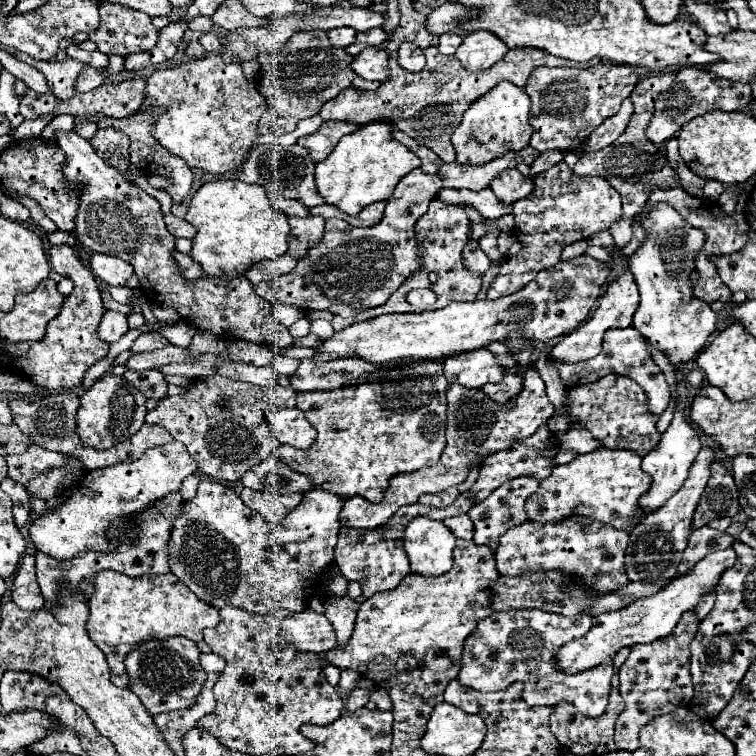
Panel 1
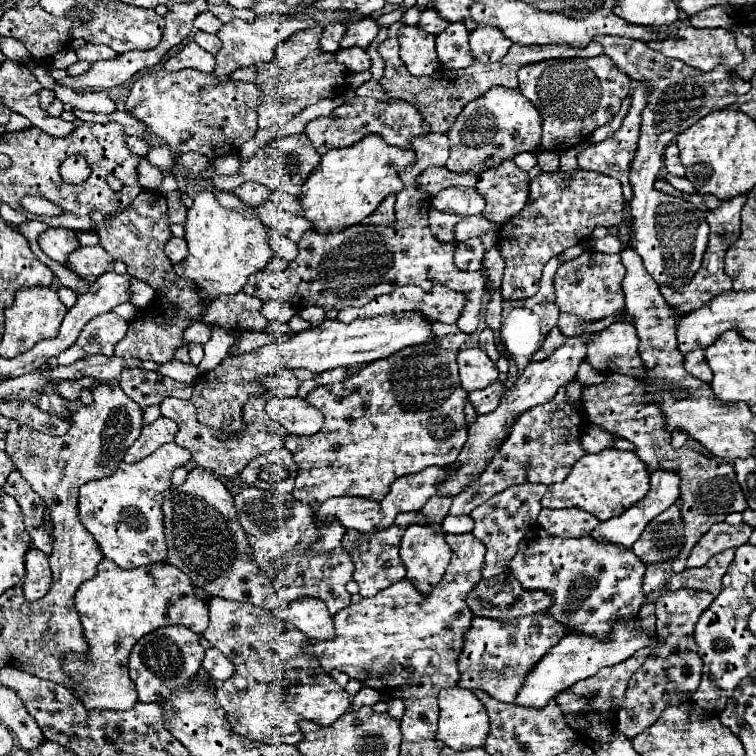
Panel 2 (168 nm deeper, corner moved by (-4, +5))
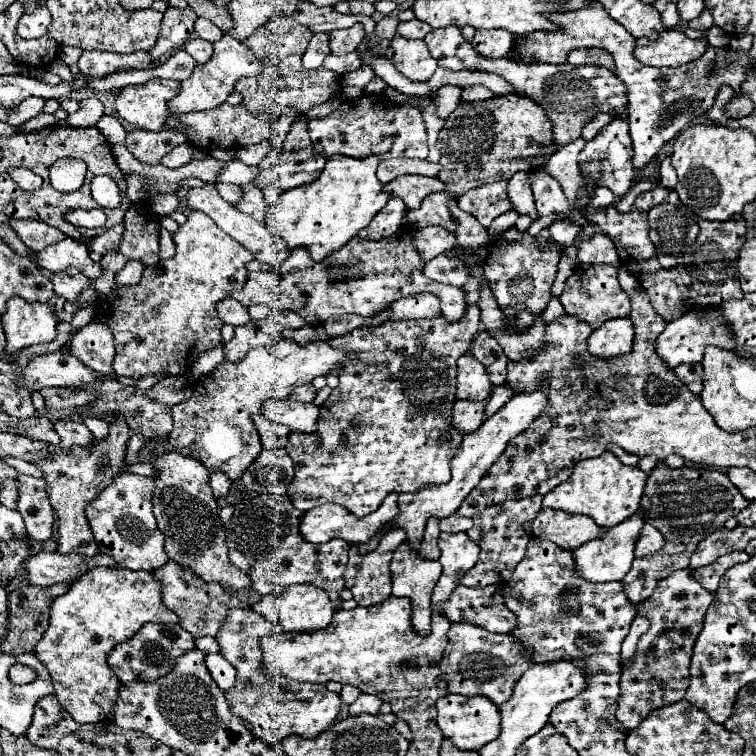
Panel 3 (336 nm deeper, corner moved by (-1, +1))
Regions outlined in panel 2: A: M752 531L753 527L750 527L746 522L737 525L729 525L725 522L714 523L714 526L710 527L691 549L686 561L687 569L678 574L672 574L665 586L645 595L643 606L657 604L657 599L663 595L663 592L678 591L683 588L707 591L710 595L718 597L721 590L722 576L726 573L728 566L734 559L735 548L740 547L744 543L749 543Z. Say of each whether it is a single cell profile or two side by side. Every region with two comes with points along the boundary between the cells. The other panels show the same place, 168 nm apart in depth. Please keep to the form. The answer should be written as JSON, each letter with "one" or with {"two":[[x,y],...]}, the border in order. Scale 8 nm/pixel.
{"A":{"two":[[734,548],[727,548],[714,554],[701,566],[687,568]]}}

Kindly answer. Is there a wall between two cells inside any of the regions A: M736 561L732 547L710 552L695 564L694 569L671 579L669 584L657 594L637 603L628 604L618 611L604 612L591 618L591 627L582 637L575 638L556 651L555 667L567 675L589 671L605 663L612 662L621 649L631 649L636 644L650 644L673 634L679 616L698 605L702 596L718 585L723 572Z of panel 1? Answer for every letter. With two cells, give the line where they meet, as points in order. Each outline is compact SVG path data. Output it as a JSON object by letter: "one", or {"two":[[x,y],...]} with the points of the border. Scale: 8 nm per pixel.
{"A":"one"}

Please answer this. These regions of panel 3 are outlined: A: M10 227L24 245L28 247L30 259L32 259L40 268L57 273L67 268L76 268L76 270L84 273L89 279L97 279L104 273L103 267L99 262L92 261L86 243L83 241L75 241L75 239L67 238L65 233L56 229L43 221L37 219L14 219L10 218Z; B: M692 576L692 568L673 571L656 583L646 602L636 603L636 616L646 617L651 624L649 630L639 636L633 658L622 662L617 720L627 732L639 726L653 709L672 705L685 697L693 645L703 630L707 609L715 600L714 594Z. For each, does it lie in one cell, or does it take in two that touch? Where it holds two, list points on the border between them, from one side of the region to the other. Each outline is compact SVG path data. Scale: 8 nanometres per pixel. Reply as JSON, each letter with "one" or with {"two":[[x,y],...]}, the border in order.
{"A":{"two":[[66,238],[53,242],[40,250],[28,250]]},"B":"one"}

